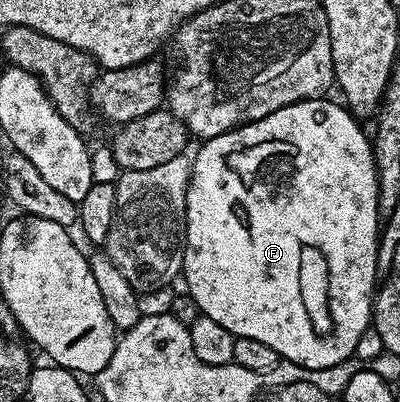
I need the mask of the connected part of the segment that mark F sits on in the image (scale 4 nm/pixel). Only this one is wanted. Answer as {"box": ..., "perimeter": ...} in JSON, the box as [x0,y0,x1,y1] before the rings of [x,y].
{"box":[182,96,381,369],"perimeter":[[[326,96],[314,97],[301,103],[293,103],[289,107],[281,107],[281,111],[273,111],[273,115],[265,115],[265,119],[257,119],[248,125],[241,125],[238,129],[230,129],[228,133],[222,133],[216,137],[208,137],[202,142],[199,154],[194,154],[191,167],[191,186],[187,189],[187,246],[183,252],[183,272],[182,280],[187,280],[186,292],[191,294],[191,298],[197,303],[200,314],[221,323],[225,331],[229,331],[235,338],[258,339],[260,343],[266,343],[268,347],[273,347],[277,355],[284,361],[292,361],[301,367],[317,369],[329,368],[334,364],[341,364],[342,361],[350,361],[356,355],[355,348],[359,345],[359,340],[363,337],[363,332],[368,332],[373,321],[373,298],[377,292],[377,257],[379,251],[379,240],[381,234],[381,218],[378,211],[378,171],[375,169],[375,157],[372,149],[372,138],[362,133],[363,129],[356,116],[350,109],[344,107],[338,100],[327,101]]]}

